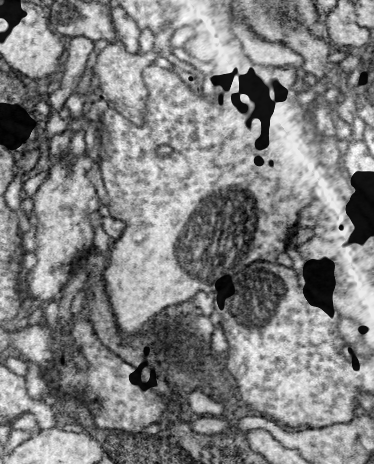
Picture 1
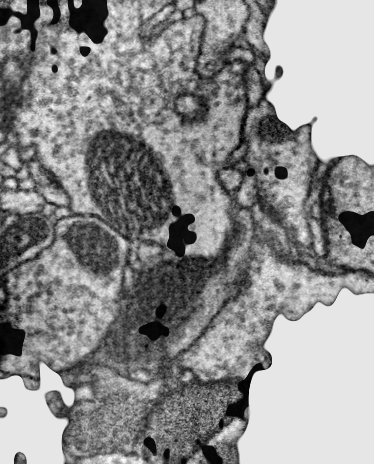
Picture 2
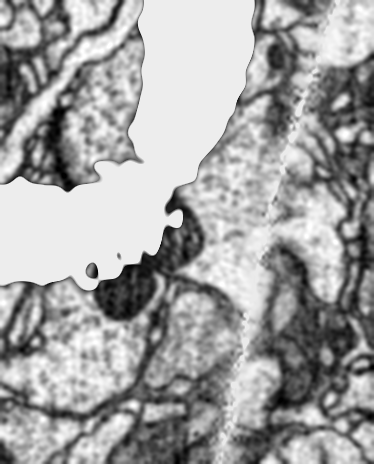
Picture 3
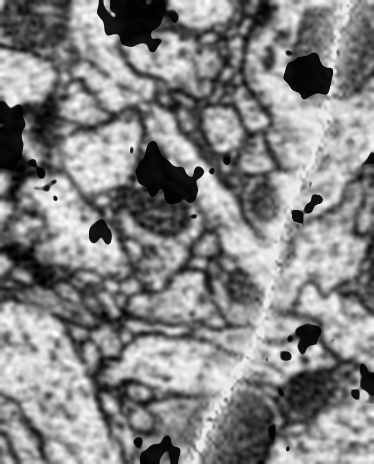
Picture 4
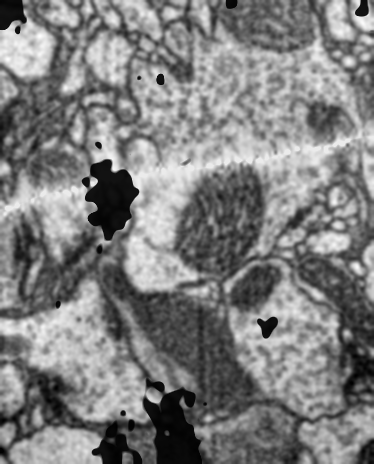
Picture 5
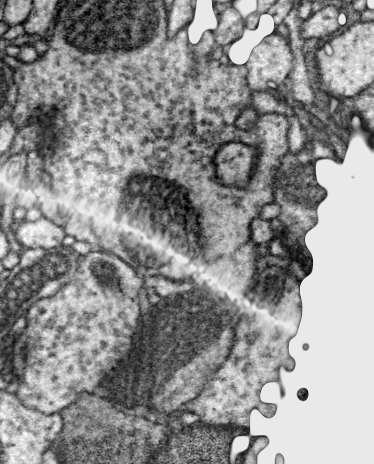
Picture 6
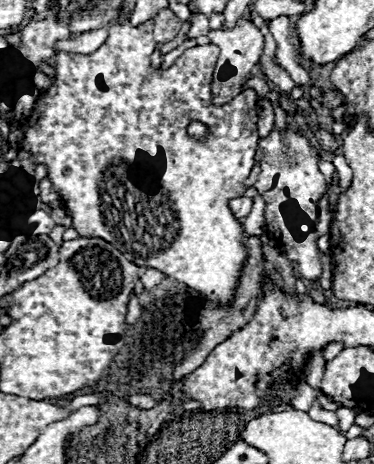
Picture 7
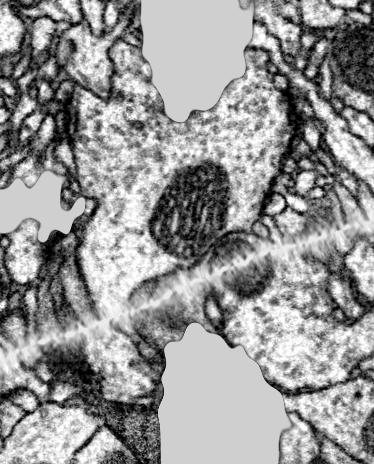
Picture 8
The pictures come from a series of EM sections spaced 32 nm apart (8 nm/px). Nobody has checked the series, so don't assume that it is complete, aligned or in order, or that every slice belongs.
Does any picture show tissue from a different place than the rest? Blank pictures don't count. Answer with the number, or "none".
4

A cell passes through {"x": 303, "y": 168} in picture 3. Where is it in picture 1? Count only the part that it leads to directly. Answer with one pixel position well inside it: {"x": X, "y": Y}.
{"x": 77, "y": 147}

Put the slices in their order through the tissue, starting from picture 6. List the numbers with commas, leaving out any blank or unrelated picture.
6, 5, 2, 7, 1, 8, 3

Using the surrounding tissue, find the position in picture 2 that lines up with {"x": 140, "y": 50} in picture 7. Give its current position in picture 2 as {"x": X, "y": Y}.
{"x": 125, "y": 24}

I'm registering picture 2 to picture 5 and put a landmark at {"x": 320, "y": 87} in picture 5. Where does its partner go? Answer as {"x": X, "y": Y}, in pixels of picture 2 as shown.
{"x": 12, "y": 44}

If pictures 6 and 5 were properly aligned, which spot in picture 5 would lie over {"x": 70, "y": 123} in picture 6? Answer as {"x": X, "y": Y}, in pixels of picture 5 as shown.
{"x": 304, "y": 127}

